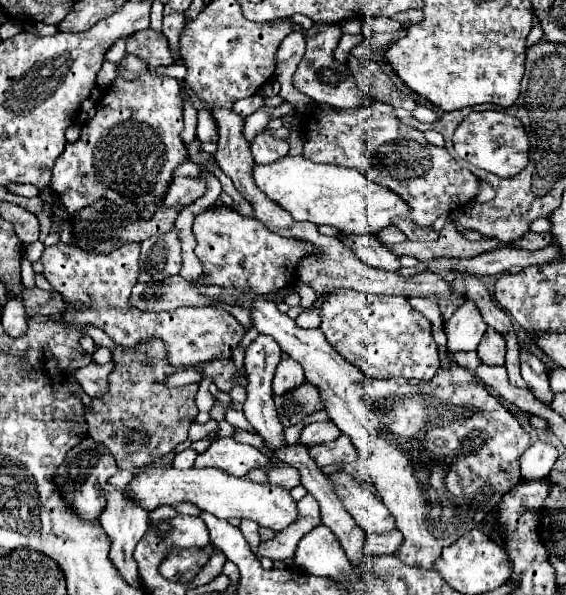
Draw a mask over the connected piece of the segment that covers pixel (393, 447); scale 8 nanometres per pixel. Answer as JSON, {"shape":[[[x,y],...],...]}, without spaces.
{"shape":[[[177,274],[169,278],[169,282],[137,282],[131,292],[131,304],[147,312],[165,312],[179,306],[217,304],[241,306],[249,310],[253,328],[257,328],[261,334],[273,336],[281,350],[303,366],[305,378],[321,390],[321,398],[329,418],[355,444],[359,452],[355,472],[359,478],[371,480],[375,484],[383,504],[395,516],[397,528],[403,534],[403,544],[395,552],[395,556],[401,558],[405,564],[433,568],[433,562],[441,556],[441,550],[457,542],[465,532],[481,528],[481,520],[487,516],[487,512],[495,508],[501,502],[503,494],[517,486],[517,482],[521,480],[519,458],[529,448],[529,434],[521,428],[513,412],[503,406],[493,394],[489,394],[485,384],[477,382],[469,370],[451,364],[449,368],[439,368],[439,372],[431,380],[421,382],[413,382],[407,378],[367,378],[365,374],[361,374],[359,368],[355,368],[341,354],[335,352],[321,330],[305,330],[297,326],[297,322],[281,312],[277,304],[267,296],[261,296],[253,290],[221,288],[219,298],[209,298],[205,290],[205,274],[201,274],[195,282],[189,282]]]}

